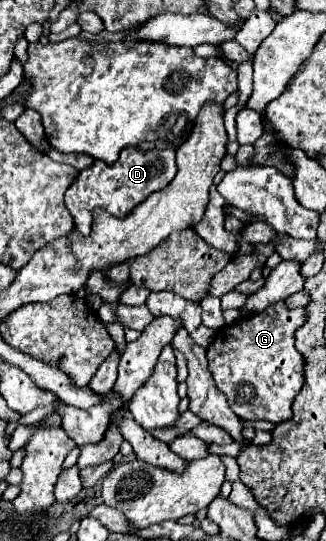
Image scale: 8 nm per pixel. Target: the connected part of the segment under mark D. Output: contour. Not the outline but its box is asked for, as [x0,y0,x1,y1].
[66,147,176,235]

